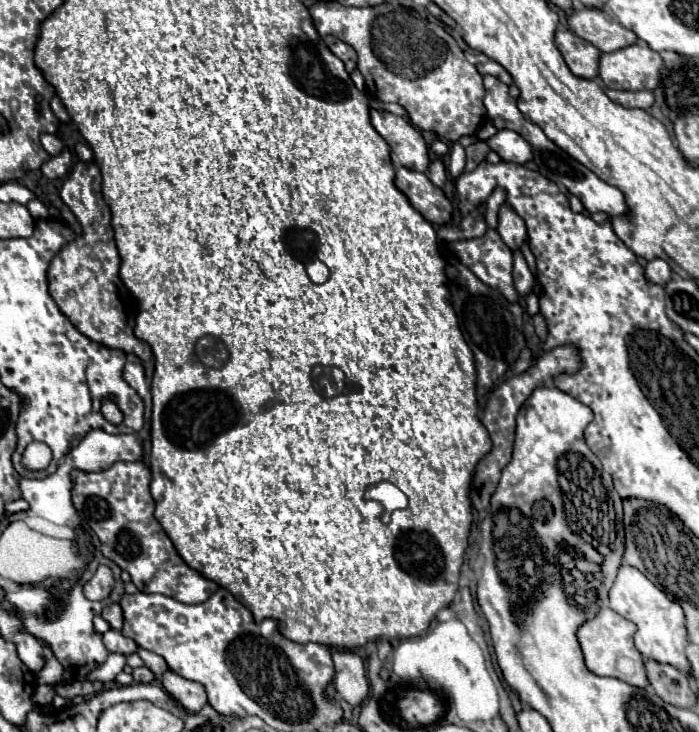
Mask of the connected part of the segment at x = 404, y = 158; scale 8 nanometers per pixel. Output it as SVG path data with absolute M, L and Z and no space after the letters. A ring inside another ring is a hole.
M372 110L372 126L390 144L392 154L404 168L426 172L430 166L428 146L422 134L410 126L402 116L394 116L384 110Z

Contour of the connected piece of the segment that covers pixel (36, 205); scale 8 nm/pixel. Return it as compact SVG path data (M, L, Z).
M30 200L30 202L26 204L26 208L28 208L28 212L30 212L30 216L32 216L34 220L44 220L44 218L48 218L46 206L44 206L42 202L38 202L38 200Z

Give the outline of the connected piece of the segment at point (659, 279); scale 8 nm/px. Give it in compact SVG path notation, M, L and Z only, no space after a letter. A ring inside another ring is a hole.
M656 258L656 260L650 260L644 268L644 276L650 284L658 284L658 286L666 286L670 280L672 280L672 270L668 266L668 262Z

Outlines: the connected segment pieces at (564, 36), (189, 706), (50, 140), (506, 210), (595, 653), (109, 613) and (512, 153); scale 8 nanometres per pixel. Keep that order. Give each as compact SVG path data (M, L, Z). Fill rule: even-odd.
M560 30L556 32L556 46L576 76L588 80L598 76L598 62L602 52L590 42L578 38L572 30Z
M172 670L162 674L162 686L164 690L178 702L182 704L188 712L200 712L208 698L204 694L204 688L198 682L188 682L186 678L180 678L178 674L172 674Z
M40 134L40 142L44 146L44 150L48 152L50 156L56 156L64 149L64 144L60 137L54 136L54 134Z
M502 204L498 210L498 228L496 232L502 236L504 244L510 246L510 250L516 250L526 242L526 226L524 220L512 210L510 204Z
M602 608L594 620L586 622L578 630L578 640L580 640L582 652L584 652L586 668L596 676L612 676L612 678L618 678L636 688L646 688L650 682L648 682L648 676L644 670L644 658L634 646L634 640L632 640L634 634L636 634L634 622L622 618L620 614L616 614L610 608Z
M110 604L102 610L102 618L114 628L114 630L120 630L122 626L122 610L118 604Z
M500 130L488 140L488 146L506 162L526 164L532 160L532 146L514 130Z

